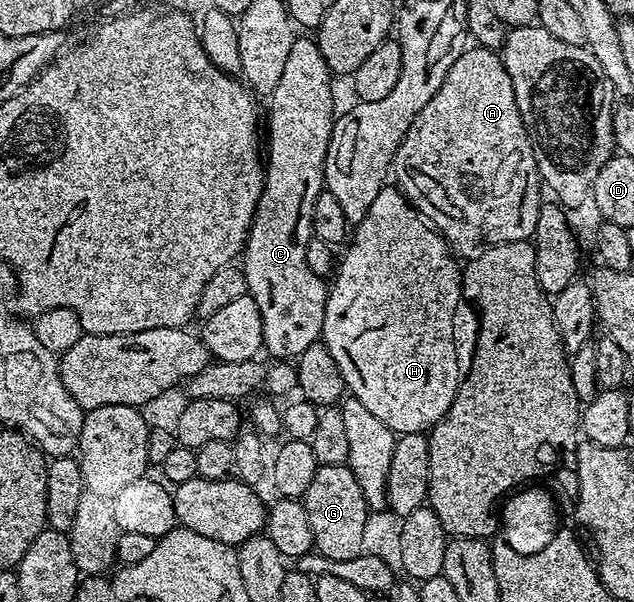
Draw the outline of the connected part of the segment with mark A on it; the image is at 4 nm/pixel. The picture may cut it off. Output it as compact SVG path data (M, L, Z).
M472 45L458 56L454 65L450 65L450 73L446 73L446 81L442 81L438 93L434 93L434 97L426 101L426 109L422 109L422 113L414 117L414 125L410 125L406 137L398 145L396 155L392 158L390 171L394 179L396 175L394 183L398 190L407 197L409 203L420 212L421 216L440 232L457 256L475 256L481 249L494 243L531 240L534 229L538 225L538 213L542 206L542 198L540 199L542 180L540 171L536 168L536 158L532 152L532 143L528 139L528 131L518 113L518 101L514 97L514 85L510 81L510 73L506 73L503 58L495 50Z

